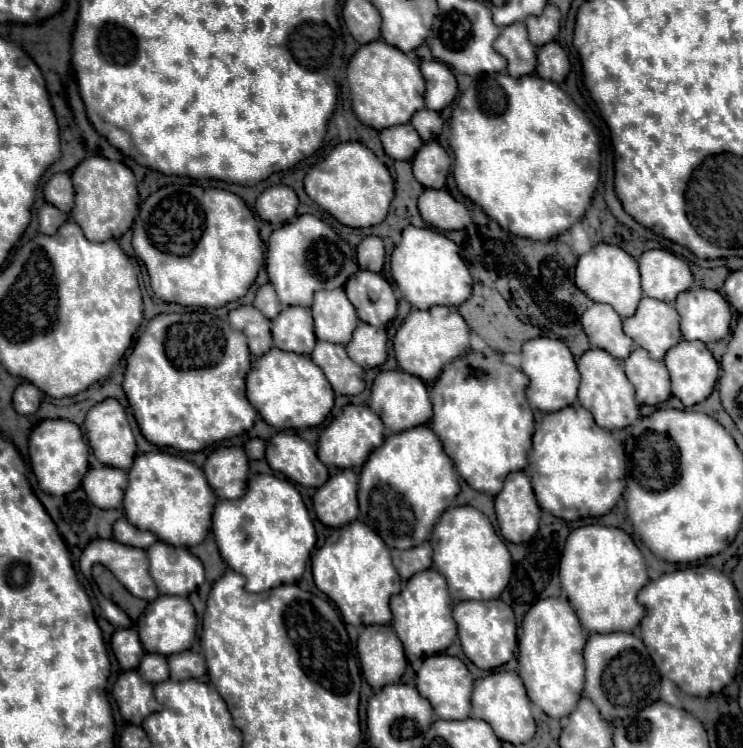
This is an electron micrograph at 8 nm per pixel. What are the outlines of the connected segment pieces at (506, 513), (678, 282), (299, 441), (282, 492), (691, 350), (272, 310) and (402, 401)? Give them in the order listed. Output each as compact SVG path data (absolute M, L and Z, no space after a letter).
M516 471L506 477L504 489L496 495L496 517L500 533L506 541L524 543L538 531L540 507L528 473Z
M644 251L638 259L638 265L642 275L642 291L652 299L674 303L678 293L692 287L692 273L688 263L670 251Z
M276 433L266 441L268 465L304 487L320 487L328 479L328 469L318 461L312 443L294 433Z
M254 475L248 479L244 497L236 501L218 501L212 515L212 533L222 559L228 563L230 569L246 577L246 591L250 593L262 593L284 583L296 583L304 573L312 547L316 545L314 523L300 493L288 479L280 479L276 475Z
M680 341L668 349L664 363L670 371L672 395L686 407L704 401L718 379L718 363L702 341Z
M266 283L258 289L256 299L254 299L254 307L260 309L260 313L264 313L264 317L268 317L268 319L274 319L282 311L282 305L276 297L276 291L272 289L270 283Z
M402 369L378 373L372 385L370 409L384 421L384 427L390 433L400 433L404 429L424 425L432 417L432 403L428 397L428 387L424 385L424 381L420 381L420 377L412 377L410 373L404 373Z

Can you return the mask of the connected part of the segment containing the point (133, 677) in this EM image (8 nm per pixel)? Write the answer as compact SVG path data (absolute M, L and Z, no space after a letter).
M124 671L118 677L112 697L116 699L122 717L134 725L140 725L150 713L164 709L154 699L154 687L148 685L136 671Z

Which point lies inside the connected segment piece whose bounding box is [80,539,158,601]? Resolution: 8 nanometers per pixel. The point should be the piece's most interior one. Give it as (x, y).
(130, 565)

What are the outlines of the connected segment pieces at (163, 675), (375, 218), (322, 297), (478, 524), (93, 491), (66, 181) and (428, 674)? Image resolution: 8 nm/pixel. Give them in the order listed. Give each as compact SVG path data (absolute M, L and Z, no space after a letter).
M146 653L144 659L138 665L138 673L148 681L148 683L160 683L168 679L168 663L166 657L160 657L156 653Z
M358 141L338 143L320 165L308 171L304 177L304 187L314 203L348 227L380 225L386 219L394 197L394 179L388 167L364 143Z
M322 289L312 303L314 333L320 341L332 341L346 345L358 325L354 305L348 301L344 289Z
M450 507L442 513L430 539L434 547L434 569L448 581L454 599L488 601L500 597L510 581L512 557L506 543L494 533L486 515L474 507Z
M114 467L90 469L84 475L82 487L96 507L116 509L122 505L124 489L128 487L128 473Z
M56 173L44 185L44 197L48 203L56 205L64 213L70 213L74 207L74 189L70 181L70 173Z
M432 655L426 657L418 675L416 675L416 687L422 697L426 697L440 719L466 719L470 715L470 693L472 693L472 677L466 669L464 661L452 655Z

